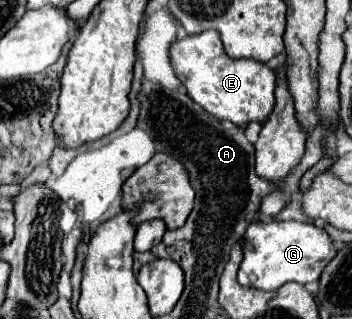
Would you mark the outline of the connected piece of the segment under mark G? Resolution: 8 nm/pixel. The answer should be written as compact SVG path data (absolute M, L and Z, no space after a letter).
M252 222L244 234L244 260L238 270L238 282L242 286L258 290L276 290L286 282L308 284L318 280L328 262L336 256L336 248L326 230L308 222L280 222L270 224Z

